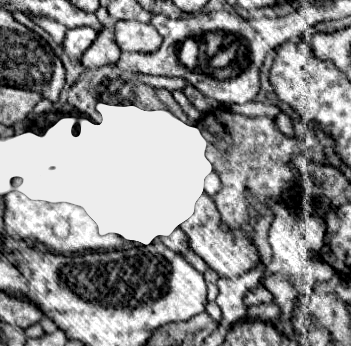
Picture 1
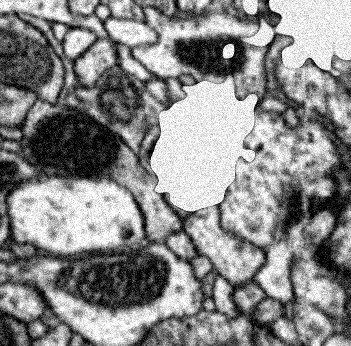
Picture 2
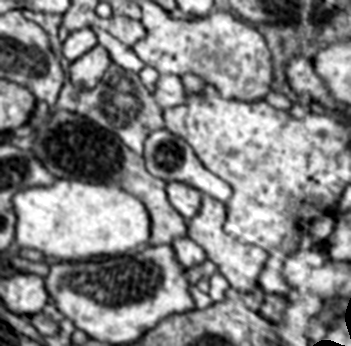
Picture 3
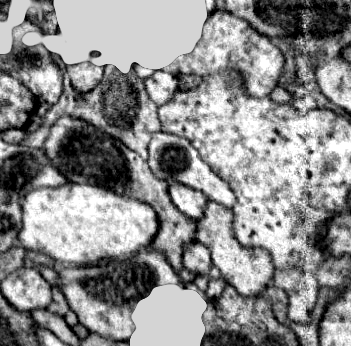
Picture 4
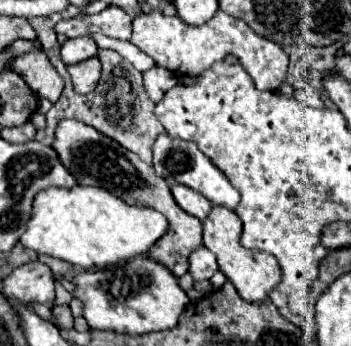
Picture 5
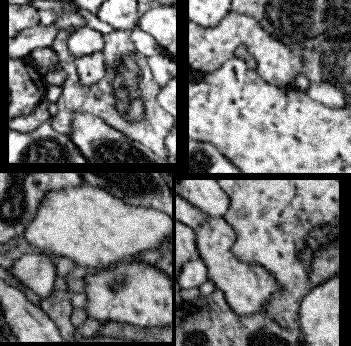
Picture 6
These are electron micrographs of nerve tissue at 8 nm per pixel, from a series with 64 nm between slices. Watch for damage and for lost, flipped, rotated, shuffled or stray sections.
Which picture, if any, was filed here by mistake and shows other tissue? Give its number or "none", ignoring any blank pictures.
none

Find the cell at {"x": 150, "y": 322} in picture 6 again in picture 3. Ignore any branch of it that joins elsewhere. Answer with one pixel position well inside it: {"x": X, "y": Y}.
{"x": 116, "y": 301}

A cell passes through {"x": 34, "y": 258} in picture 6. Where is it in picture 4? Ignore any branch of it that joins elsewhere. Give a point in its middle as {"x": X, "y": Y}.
{"x": 26, "y": 289}

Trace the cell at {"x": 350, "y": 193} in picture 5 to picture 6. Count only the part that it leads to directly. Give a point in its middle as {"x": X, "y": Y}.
{"x": 310, "y": 168}

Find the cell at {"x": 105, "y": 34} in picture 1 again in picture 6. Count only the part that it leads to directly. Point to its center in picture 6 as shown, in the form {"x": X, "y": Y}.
{"x": 91, "y": 68}

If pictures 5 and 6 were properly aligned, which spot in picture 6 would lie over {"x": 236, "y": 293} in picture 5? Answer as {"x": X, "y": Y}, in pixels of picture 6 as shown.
{"x": 223, "y": 300}

